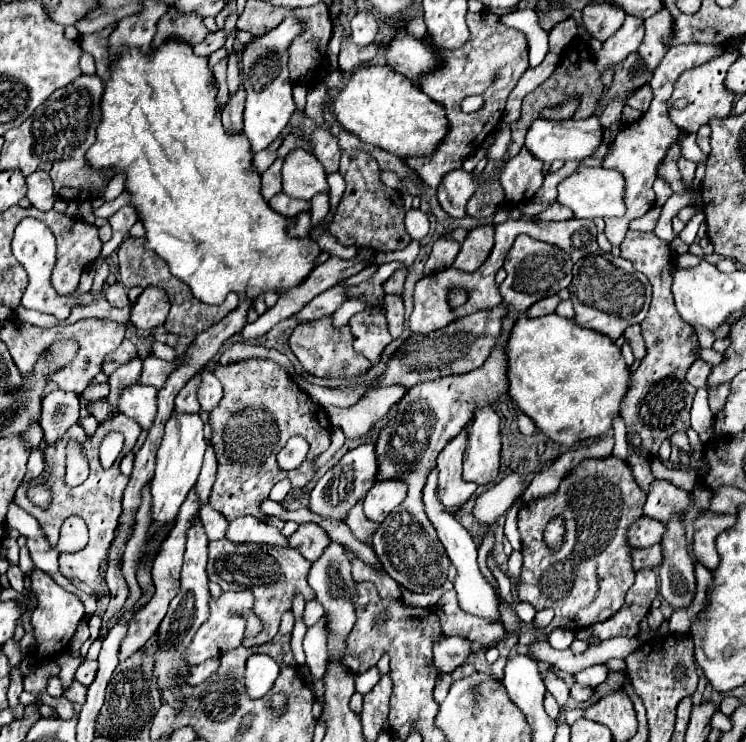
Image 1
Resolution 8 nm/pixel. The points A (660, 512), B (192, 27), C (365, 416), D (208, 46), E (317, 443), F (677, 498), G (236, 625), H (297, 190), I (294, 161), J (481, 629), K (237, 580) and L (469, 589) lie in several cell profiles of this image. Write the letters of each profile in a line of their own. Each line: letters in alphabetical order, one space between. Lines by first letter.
A F
B
C
D
E
G
H I
J
K
L

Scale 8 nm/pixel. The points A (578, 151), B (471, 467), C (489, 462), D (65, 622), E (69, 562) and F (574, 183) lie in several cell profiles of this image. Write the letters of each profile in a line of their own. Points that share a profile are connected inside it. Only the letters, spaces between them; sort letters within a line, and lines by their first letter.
A
B C
D
E
F

